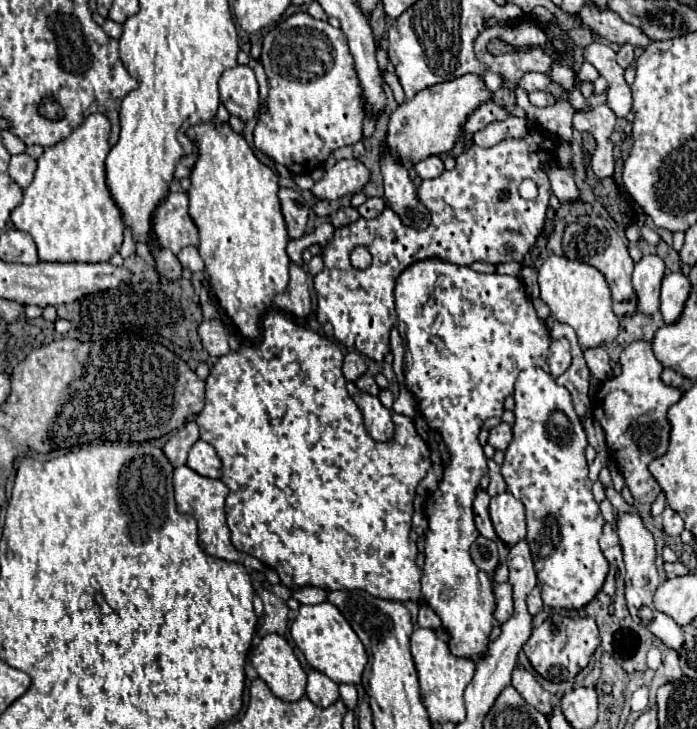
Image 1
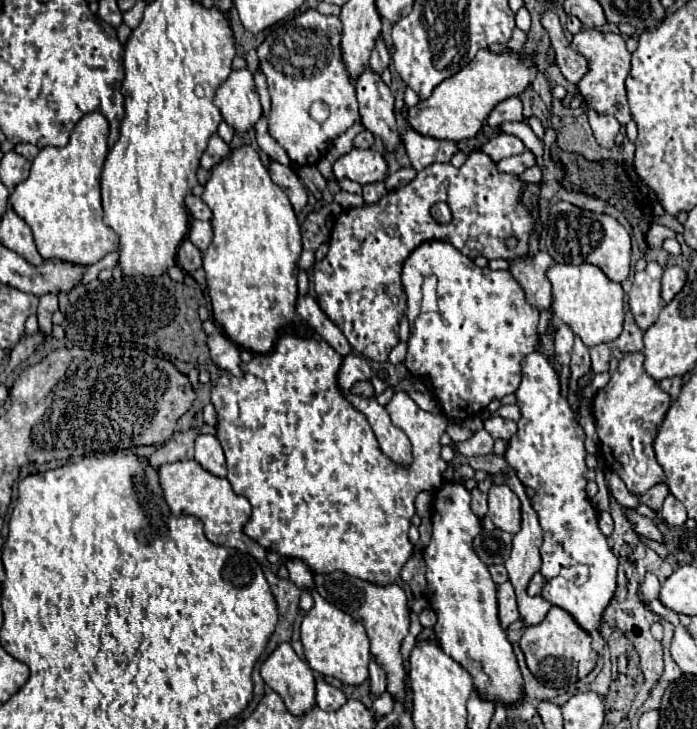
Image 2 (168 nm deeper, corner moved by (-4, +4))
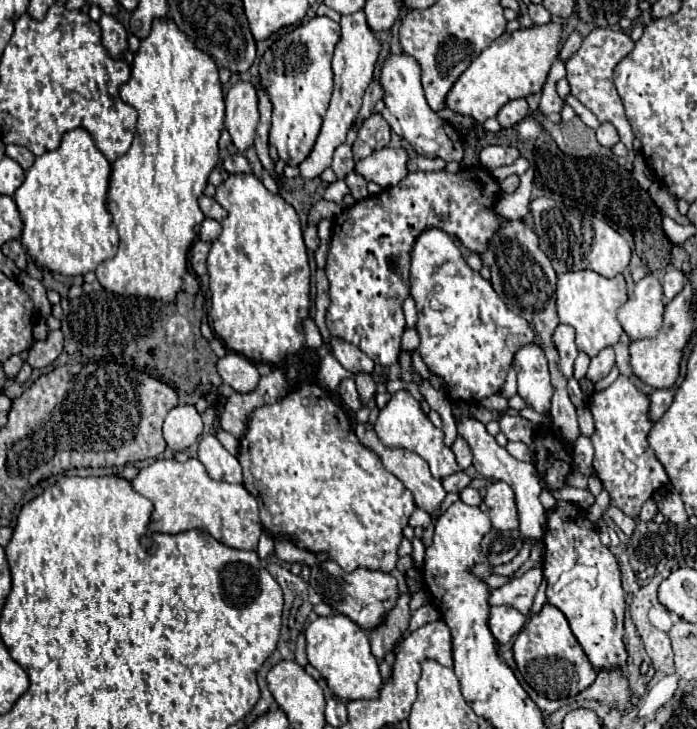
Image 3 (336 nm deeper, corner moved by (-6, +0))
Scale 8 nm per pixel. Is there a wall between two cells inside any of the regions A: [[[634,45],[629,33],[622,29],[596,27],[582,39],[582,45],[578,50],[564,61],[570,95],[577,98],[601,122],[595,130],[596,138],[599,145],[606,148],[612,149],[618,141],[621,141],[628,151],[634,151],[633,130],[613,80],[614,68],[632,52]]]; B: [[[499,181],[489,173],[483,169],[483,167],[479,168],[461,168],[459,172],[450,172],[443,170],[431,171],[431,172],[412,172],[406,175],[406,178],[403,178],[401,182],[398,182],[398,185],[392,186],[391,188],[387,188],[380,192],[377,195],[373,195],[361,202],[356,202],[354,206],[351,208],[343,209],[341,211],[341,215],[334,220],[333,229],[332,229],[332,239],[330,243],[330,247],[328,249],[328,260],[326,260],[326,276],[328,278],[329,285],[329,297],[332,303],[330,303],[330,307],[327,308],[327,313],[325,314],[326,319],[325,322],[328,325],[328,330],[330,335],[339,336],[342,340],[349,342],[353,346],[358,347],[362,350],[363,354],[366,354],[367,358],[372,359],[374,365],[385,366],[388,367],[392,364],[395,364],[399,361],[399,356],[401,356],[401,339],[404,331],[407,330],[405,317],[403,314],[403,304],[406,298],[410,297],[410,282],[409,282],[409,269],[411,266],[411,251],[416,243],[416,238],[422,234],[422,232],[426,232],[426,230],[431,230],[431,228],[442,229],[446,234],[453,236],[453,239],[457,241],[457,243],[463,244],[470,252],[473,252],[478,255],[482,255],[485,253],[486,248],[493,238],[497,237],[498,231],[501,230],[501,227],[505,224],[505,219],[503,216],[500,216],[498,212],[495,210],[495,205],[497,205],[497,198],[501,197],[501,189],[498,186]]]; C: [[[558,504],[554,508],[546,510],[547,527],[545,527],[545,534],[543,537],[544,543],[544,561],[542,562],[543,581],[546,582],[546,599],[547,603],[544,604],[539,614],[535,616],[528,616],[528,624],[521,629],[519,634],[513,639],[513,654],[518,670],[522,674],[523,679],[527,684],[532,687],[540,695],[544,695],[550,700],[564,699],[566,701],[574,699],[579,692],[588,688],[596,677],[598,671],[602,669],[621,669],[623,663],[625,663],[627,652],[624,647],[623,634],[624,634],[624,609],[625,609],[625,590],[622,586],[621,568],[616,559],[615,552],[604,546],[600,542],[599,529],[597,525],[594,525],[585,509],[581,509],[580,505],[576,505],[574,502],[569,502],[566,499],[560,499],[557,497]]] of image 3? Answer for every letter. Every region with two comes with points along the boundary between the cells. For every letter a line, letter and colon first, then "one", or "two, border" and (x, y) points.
A: two, border (601, 123), (608, 121), (615, 128), (619, 140)
B: one
C: two, border (547, 603), (554, 605), (563, 614), (575, 639), (591, 665), (597, 671)

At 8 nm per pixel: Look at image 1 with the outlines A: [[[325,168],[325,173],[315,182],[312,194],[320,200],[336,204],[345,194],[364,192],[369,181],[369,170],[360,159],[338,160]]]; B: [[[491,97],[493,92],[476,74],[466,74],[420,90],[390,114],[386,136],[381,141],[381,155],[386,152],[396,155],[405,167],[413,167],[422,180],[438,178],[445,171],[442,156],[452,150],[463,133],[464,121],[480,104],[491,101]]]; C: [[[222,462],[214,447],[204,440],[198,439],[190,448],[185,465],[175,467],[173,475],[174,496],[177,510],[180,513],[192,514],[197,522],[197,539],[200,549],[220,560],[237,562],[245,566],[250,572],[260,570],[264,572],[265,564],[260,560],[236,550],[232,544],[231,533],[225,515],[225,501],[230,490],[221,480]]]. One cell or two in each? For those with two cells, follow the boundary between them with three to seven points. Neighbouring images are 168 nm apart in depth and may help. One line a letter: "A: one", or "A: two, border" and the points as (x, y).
A: one
B: two, border (441, 156), (430, 155), (413, 167)
C: two, border (184, 465), (206, 477), (220, 479)

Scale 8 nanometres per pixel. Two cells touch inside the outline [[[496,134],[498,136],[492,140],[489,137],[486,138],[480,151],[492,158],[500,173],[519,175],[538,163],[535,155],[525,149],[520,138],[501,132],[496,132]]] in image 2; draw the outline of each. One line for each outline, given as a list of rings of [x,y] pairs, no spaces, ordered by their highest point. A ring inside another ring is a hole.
[[[496,132],[498,136],[492,138],[492,140],[486,138],[486,141],[482,144],[480,151],[487,154],[492,158],[494,163],[498,163],[503,158],[510,158],[511,156],[517,156],[524,152],[524,143],[520,138],[515,135]]]
[[[525,149],[522,154],[499,160],[496,163],[496,169],[500,173],[519,175],[527,168],[535,166],[536,163],[538,161],[535,159],[535,155],[530,150]]]

